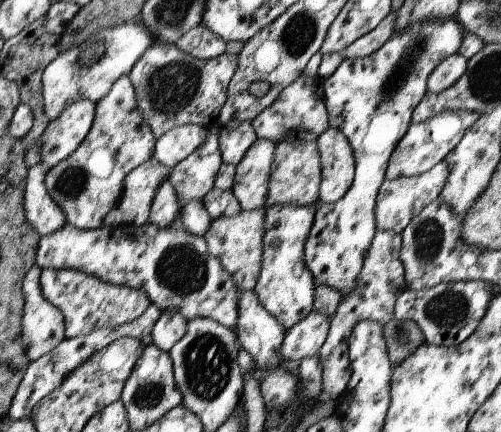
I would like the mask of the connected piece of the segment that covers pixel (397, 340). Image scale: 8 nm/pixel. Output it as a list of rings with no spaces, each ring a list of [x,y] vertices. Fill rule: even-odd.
[[[393,318],[382,327],[393,367],[415,352],[417,347],[425,342],[423,333],[416,322]]]

